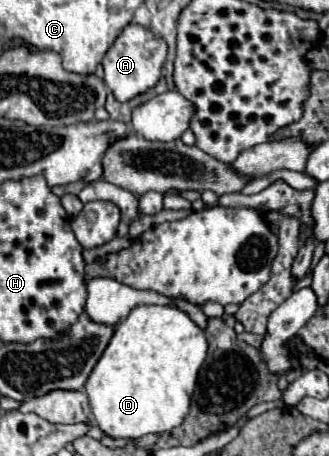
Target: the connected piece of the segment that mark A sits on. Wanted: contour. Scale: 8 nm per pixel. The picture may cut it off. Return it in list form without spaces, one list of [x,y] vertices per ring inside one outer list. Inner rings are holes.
[[[129,24],[119,34],[115,44],[107,50],[107,54],[103,58],[105,84],[109,86],[109,90],[117,98],[117,102],[129,102],[135,96],[153,88],[161,80],[161,70],[163,70],[163,62],[165,62],[165,56],[167,56],[167,48],[161,42],[161,46],[155,52],[147,52],[143,46],[149,38],[151,38],[151,32],[147,28],[143,28],[139,24]]]

